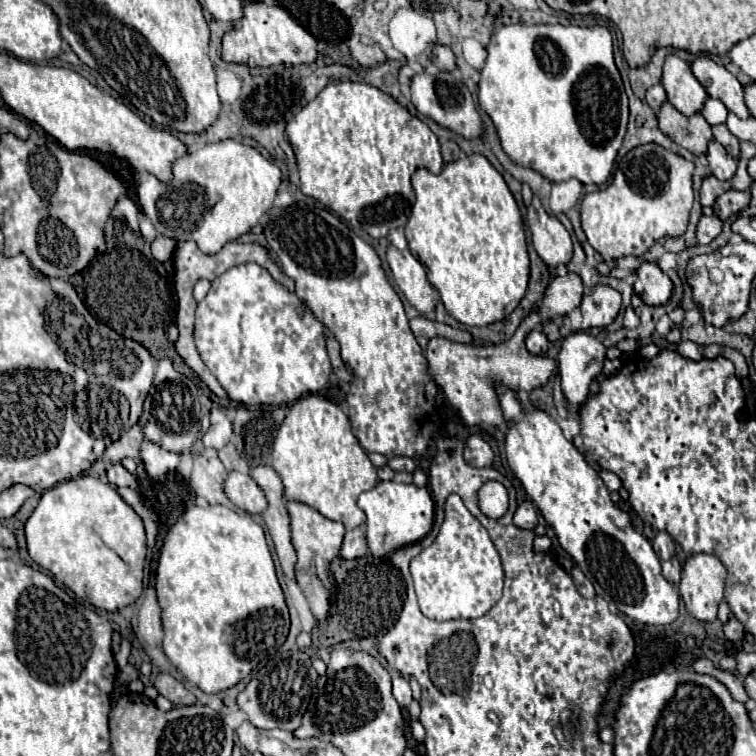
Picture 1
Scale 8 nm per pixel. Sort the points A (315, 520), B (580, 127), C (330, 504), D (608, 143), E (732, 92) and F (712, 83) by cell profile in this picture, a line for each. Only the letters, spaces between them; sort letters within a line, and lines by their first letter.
A
B D
C
E F

